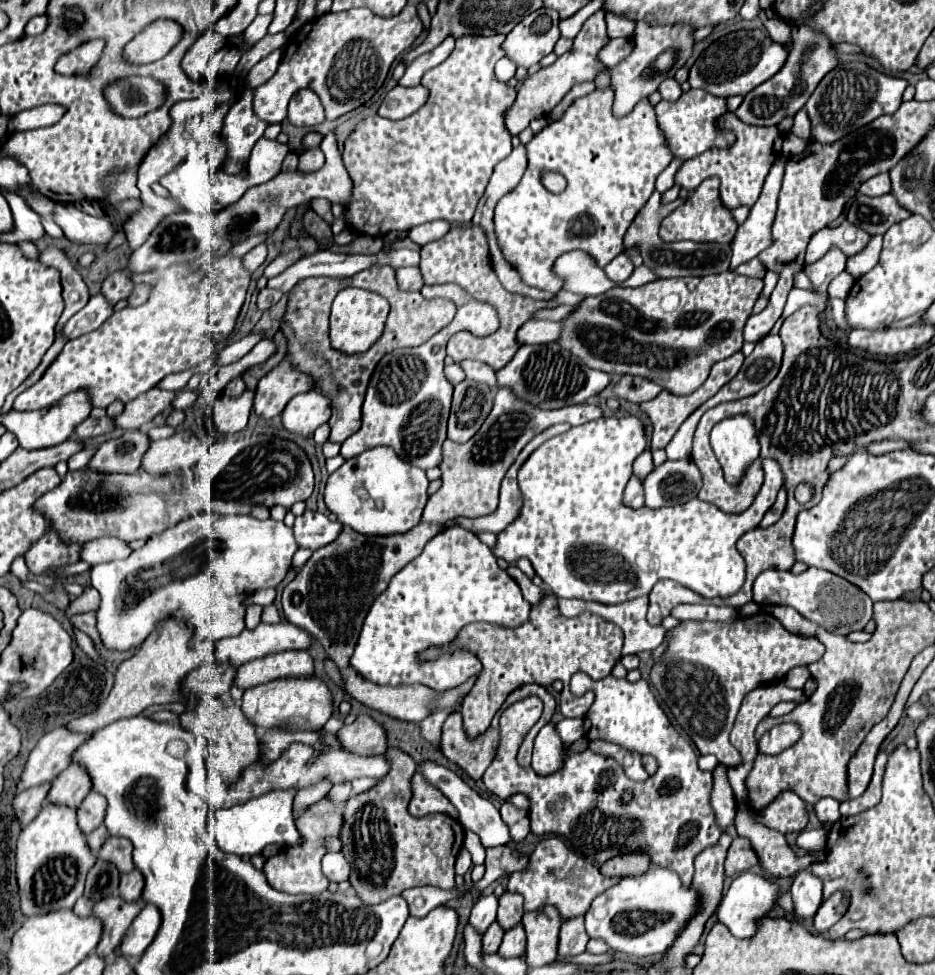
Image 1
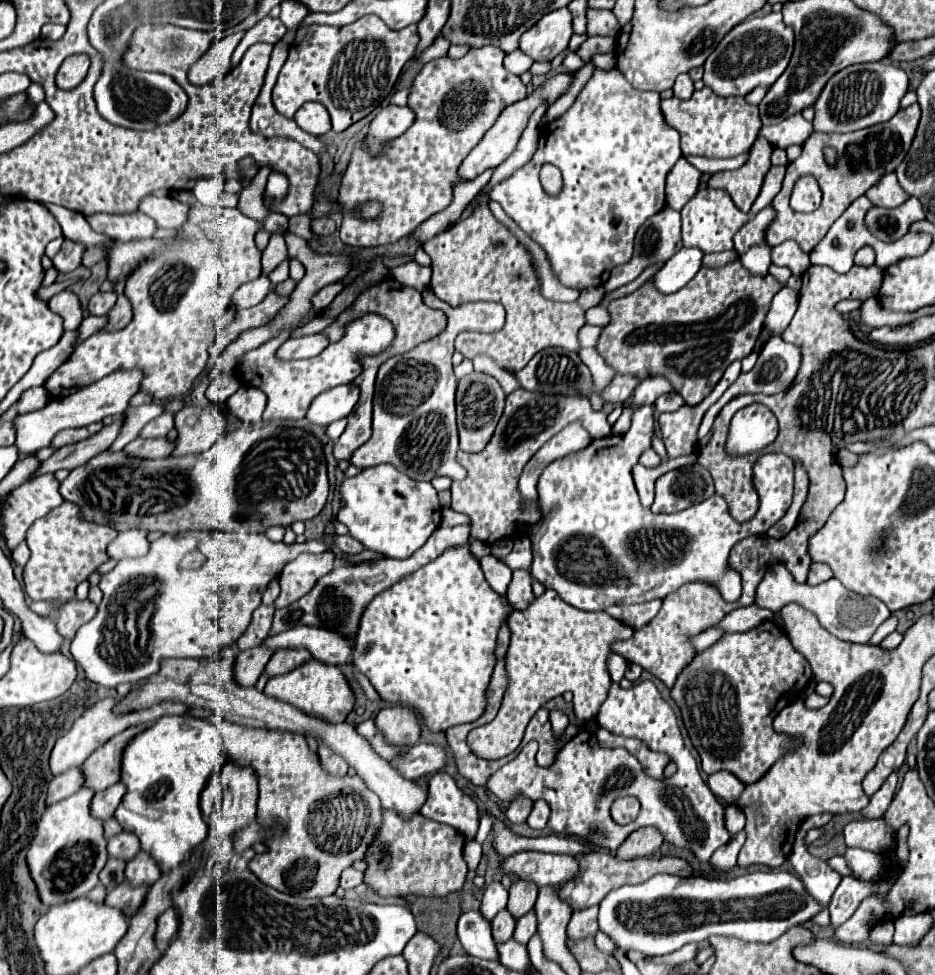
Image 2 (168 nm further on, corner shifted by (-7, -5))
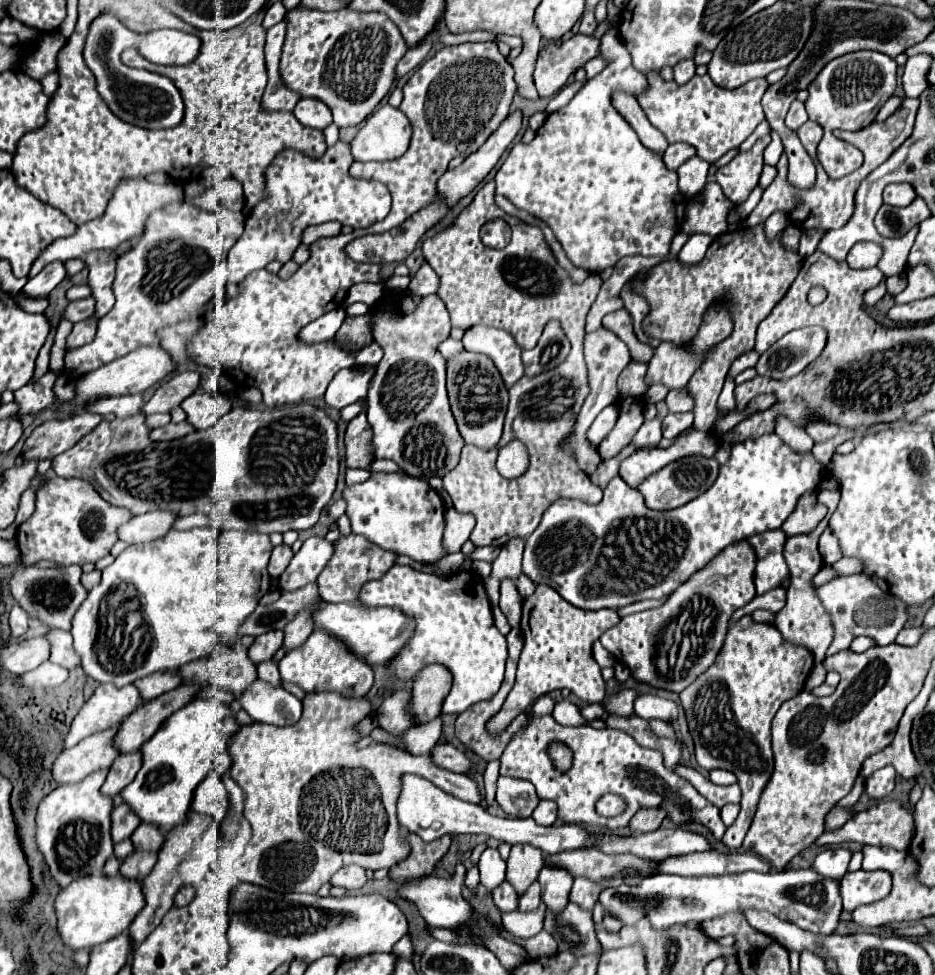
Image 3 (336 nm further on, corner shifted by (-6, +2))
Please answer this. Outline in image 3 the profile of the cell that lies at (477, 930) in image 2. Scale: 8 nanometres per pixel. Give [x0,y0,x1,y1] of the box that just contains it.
[398,856,474,930]

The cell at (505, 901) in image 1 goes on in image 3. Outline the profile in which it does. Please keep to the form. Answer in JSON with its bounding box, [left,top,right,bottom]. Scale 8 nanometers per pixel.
[506,844,544,894]

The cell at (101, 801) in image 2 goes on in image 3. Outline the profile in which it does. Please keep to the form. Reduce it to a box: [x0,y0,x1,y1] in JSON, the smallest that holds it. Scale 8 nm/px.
[102,750,142,796]

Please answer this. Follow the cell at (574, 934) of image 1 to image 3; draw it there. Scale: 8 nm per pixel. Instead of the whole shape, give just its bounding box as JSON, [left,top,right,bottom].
[570,876,602,910]

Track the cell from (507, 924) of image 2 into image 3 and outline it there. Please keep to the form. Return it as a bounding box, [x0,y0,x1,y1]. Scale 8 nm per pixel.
[492,880,518,912]

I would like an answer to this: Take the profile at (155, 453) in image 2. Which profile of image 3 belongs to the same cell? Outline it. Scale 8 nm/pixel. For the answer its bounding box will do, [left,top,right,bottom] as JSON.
[150,420,194,440]

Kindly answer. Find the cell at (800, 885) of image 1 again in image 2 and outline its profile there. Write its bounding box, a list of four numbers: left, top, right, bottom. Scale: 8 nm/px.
[789,815,841,907]

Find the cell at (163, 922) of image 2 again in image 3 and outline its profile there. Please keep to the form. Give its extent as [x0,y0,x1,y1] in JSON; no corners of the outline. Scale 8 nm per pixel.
[174,886,194,906]

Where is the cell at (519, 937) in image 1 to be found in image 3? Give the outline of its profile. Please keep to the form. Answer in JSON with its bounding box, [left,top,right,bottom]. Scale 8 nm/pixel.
[518,880,540,912]

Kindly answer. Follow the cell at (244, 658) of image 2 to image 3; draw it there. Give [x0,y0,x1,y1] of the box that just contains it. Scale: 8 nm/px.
[248,630,284,664]

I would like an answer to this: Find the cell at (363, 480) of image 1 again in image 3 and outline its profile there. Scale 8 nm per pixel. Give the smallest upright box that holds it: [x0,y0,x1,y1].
[344,472,448,564]

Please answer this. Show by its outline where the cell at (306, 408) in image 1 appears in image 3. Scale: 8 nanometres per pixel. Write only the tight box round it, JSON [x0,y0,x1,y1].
[326,366,376,408]

